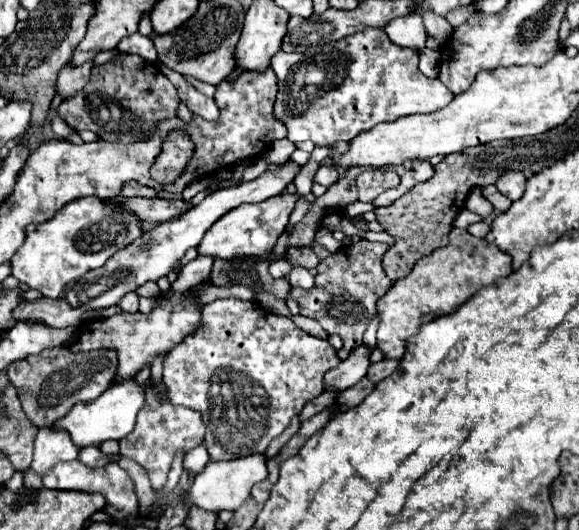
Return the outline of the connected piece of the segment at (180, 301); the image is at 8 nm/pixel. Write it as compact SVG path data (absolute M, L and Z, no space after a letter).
M189 293L173 295L171 301L155 299L155 307L149 315L119 313L109 319L85 321L77 329L77 341L69 345L69 351L79 353L79 351L113 349L117 353L117 371L113 383L123 383L133 379L145 365L151 365L157 355L177 347L179 341L183 341L183 337L191 333L191 329L195 329L195 325L199 325L199 305L191 299Z

